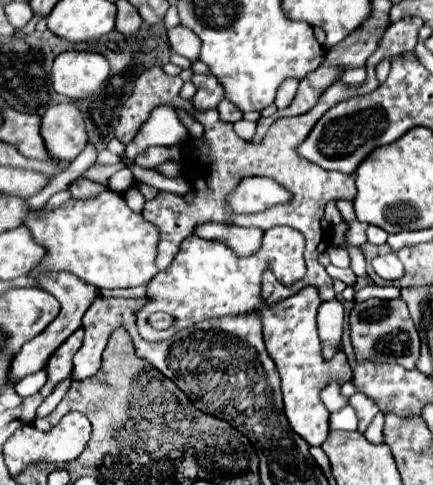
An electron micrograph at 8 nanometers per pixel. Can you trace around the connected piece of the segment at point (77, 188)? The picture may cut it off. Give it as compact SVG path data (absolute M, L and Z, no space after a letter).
M77 178L71 186L69 186L69 192L73 198L79 198L79 200L89 200L93 196L99 196L101 192L105 190L111 190L107 184L97 184L93 180L87 180L87 178Z

